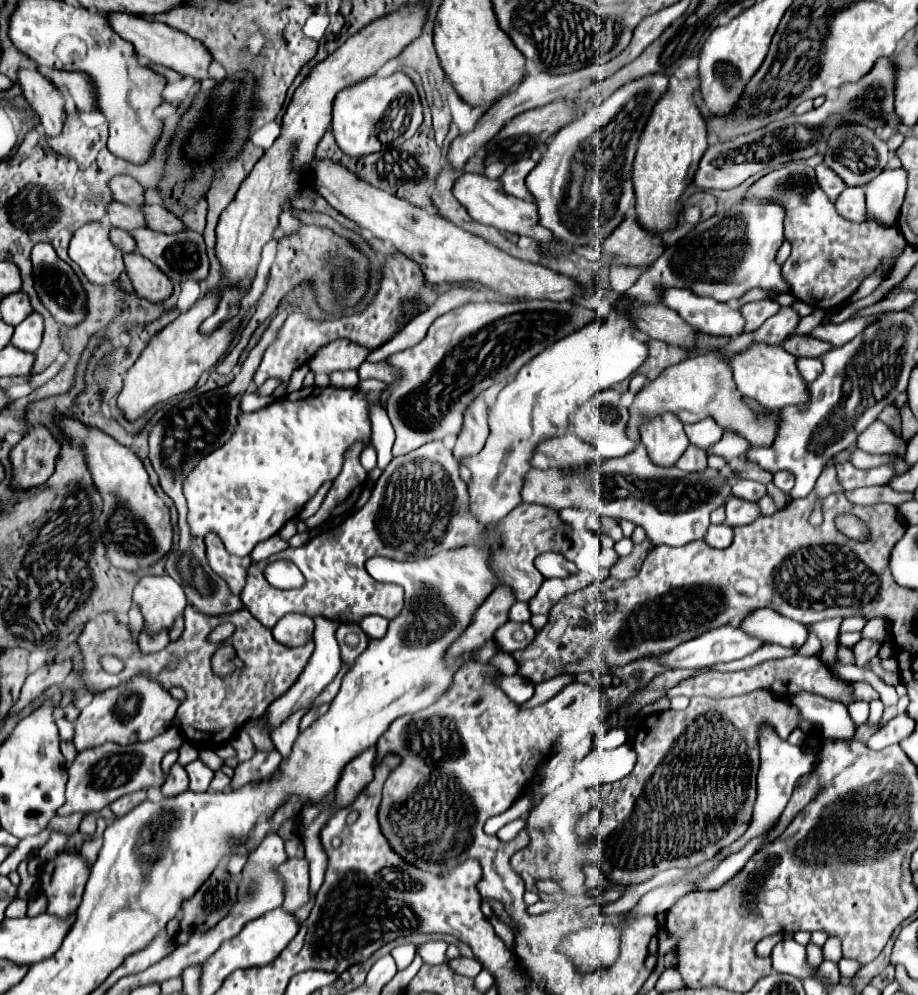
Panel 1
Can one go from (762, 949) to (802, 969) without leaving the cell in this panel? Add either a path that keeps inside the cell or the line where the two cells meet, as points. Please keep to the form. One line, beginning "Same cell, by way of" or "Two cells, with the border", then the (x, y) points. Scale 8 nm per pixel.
Two cells, with the border (770, 958), (774, 946), (776, 946), (778, 942), (781, 942), (785, 935)

